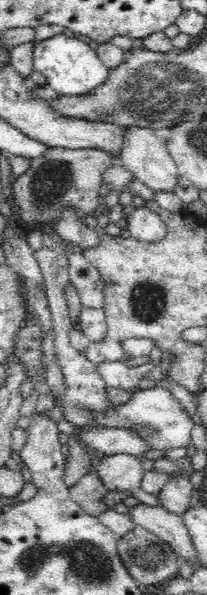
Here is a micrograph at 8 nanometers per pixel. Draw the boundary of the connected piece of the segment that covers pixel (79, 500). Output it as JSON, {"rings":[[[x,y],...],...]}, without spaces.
{"rings":[[[96,471],[84,474],[72,487],[69,487],[71,499],[86,513],[94,517],[98,517],[100,513],[111,508],[101,502],[106,492],[107,489],[100,481]]]}

